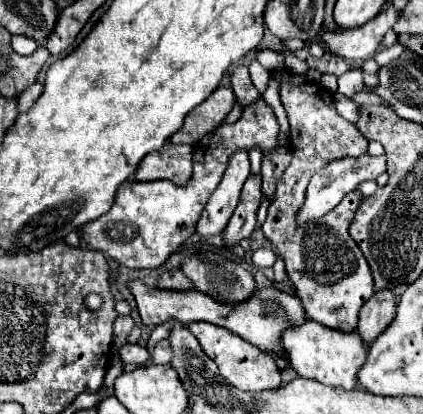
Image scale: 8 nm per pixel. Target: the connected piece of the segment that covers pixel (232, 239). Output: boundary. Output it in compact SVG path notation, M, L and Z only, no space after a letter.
M251 175L247 179L247 183L243 185L241 201L239 201L227 229L223 231L225 247L233 247L253 233L255 223L257 223L255 217L257 217L259 203L261 203L261 177Z

